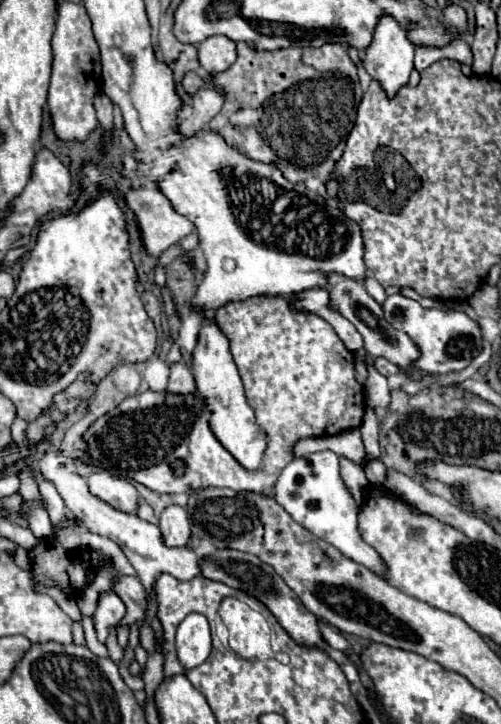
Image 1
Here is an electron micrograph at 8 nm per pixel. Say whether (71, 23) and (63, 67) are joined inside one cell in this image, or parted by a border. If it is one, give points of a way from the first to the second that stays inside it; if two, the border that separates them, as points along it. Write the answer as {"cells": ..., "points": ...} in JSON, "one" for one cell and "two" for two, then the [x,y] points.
{"cells":"one","points":[[68,46]]}

